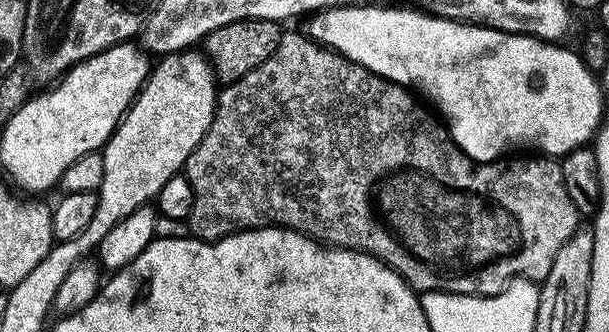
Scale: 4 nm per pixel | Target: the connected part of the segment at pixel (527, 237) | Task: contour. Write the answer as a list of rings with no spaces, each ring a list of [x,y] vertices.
[[[284,32],[281,47],[277,47],[269,63],[261,63],[257,71],[249,71],[245,79],[226,86],[218,94],[213,123],[195,154],[187,160],[185,176],[195,192],[189,222],[189,228],[195,232],[192,234],[198,240],[214,243],[236,233],[250,233],[253,229],[292,229],[294,233],[304,233],[322,244],[337,249],[352,249],[354,253],[367,253],[385,262],[420,295],[456,293],[458,297],[496,297],[498,293],[505,292],[512,281],[544,282],[553,269],[557,255],[581,226],[579,208],[573,199],[569,199],[569,190],[565,188],[562,164],[539,155],[531,159],[535,161],[500,159],[492,165],[479,165],[460,151],[446,124],[426,104],[418,105],[415,100],[417,97],[412,90],[377,76],[373,71],[342,57],[334,49],[311,40],[310,36]]]

